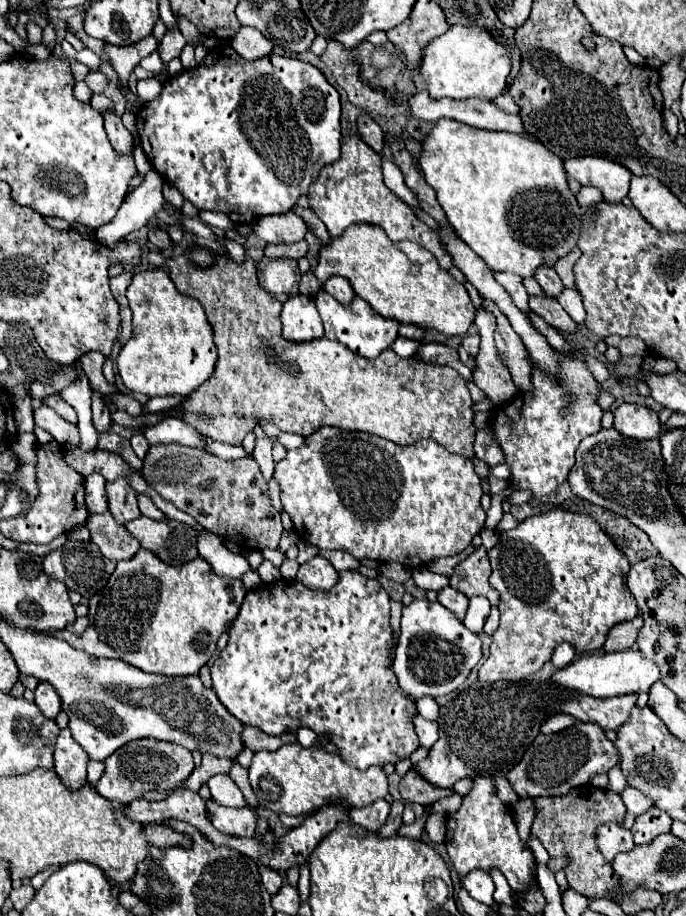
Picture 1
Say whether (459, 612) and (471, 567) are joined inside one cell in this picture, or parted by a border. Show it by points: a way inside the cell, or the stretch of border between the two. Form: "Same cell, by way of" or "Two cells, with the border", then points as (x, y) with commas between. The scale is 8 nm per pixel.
Two cells, with the border (449, 585), (452, 586), (452, 588), (458, 590), (458, 592), (464, 594), (464, 596), (467, 596), (469, 599)

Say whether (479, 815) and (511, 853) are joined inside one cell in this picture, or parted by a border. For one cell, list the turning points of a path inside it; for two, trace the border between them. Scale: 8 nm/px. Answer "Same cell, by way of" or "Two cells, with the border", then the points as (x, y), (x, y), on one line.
Same cell, by way of (491, 845)

